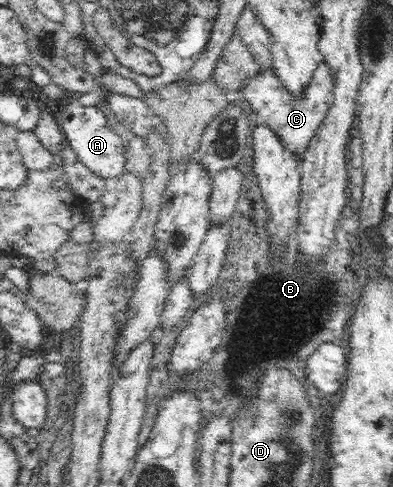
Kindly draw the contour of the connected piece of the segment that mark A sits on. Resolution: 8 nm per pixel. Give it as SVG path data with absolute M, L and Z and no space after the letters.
M71 101L60 112L55 112L62 130L65 132L68 144L76 152L78 159L98 176L106 179L120 176L124 173L125 143L117 132L108 126L104 113L97 106L82 106L78 101Z

